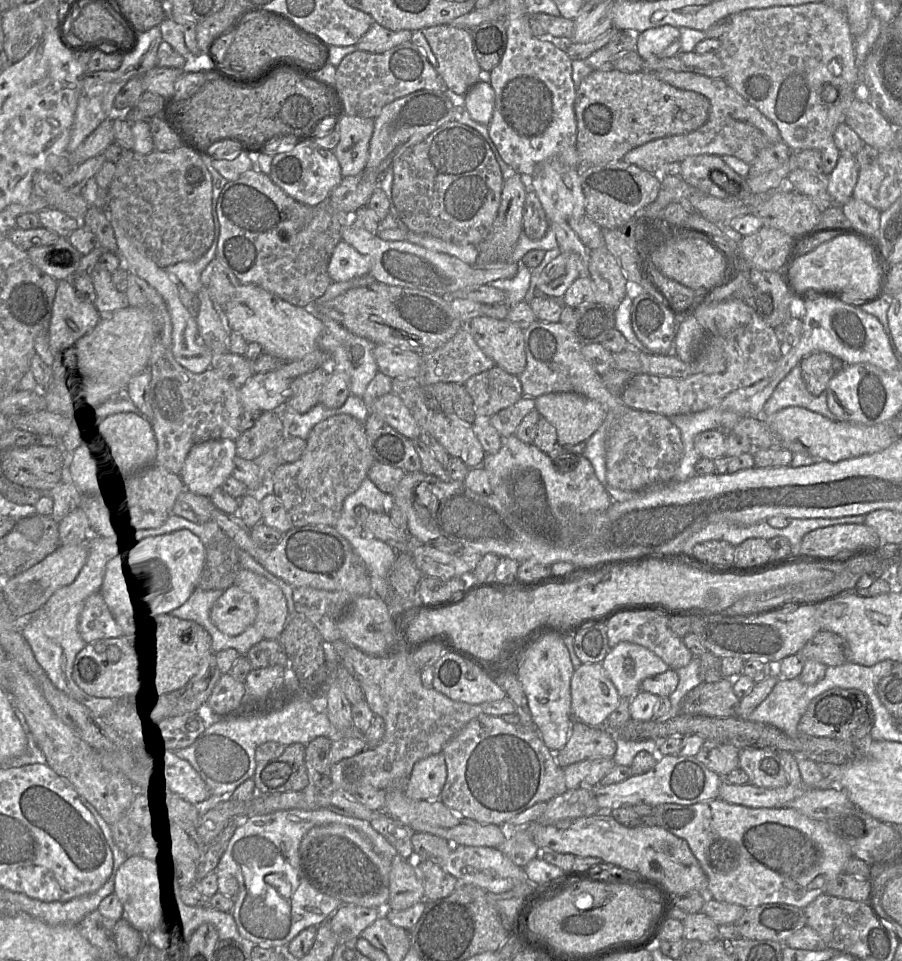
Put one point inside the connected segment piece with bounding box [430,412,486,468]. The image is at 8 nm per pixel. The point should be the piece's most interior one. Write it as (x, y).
(458, 438)

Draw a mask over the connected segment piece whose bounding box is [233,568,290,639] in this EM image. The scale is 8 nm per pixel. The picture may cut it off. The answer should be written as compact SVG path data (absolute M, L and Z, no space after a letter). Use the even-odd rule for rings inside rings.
M241 568L234 584L250 594L257 605L254 626L265 639L278 639L287 622L290 612L281 588L262 575Z

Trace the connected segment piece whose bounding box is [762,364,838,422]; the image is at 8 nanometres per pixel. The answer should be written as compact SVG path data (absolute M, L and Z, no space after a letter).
M800 364L796 365L778 384L772 396L764 404L762 415L766 417L788 407L804 408L830 421L838 421L827 406L825 391L819 396L814 396L807 390L801 375Z

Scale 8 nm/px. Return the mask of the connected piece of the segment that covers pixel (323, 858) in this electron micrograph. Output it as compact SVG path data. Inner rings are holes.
M343 824L311 828L301 840L299 858L307 881L341 904L378 910L388 908L392 861L377 854L369 840L354 828Z

